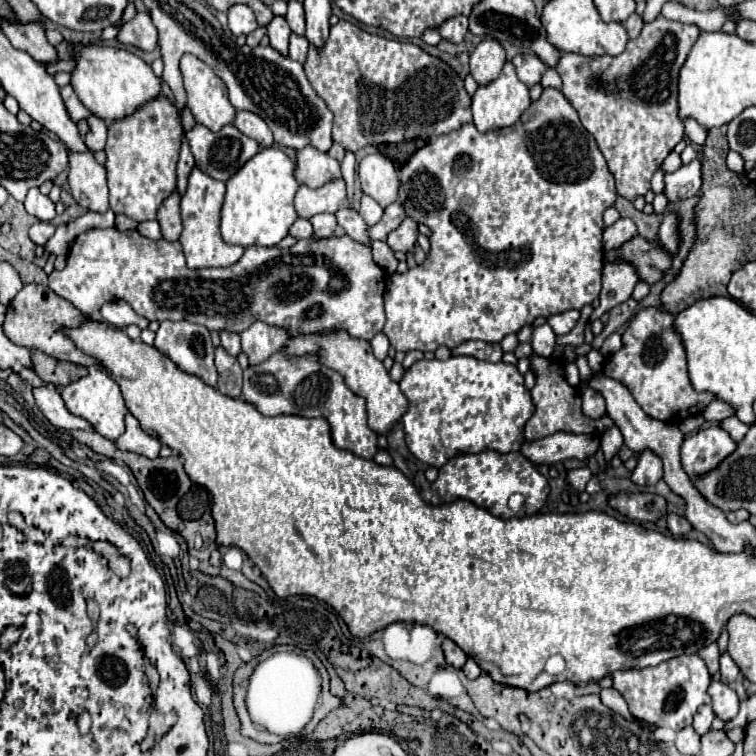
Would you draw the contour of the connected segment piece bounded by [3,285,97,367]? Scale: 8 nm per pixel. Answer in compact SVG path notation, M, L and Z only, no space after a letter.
M25 285L7 307L3 331L13 343L23 345L27 349L43 351L59 361L71 361L87 367L97 365L97 361L83 355L67 335L59 333L61 327L75 327L81 323L83 323L83 313L79 313L69 301L61 301L61 297L53 293L47 285Z

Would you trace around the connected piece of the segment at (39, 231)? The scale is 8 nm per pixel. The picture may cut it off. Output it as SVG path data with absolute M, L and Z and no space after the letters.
M35 223L31 229L29 229L29 237L31 237L31 241L33 243L37 243L37 245L45 245L51 237L53 237L53 233L55 233L55 227L51 225L51 223Z

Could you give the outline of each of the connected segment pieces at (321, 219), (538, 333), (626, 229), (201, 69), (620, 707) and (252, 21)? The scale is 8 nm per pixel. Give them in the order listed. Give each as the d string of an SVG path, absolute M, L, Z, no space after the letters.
M331 213L313 215L309 221L311 221L313 233L317 237L331 237L337 231L337 221L335 221L335 215L331 215Z
M543 323L543 325L539 325L539 327L533 329L531 347L541 357L549 357L555 351L555 341L557 341L557 337L555 337L553 329L547 323Z
M619 219L617 223L613 223L611 227L605 229L603 247L605 247L605 251L617 251L637 235L639 235L637 227L631 219Z
M185 53L181 57L181 75L183 75L183 85L187 91L187 107L191 109L193 117L197 123L205 125L211 131L219 131L221 127L233 123L235 119L235 109L229 103L229 93L227 93L227 85L215 75L215 71L211 67L207 67L203 61L199 61L195 55Z
M609 687L609 689L601 689L601 701L603 701L609 709L613 709L615 713L619 713L619 715L627 717L629 721L633 721L631 713L629 713L629 709L627 709L627 703L625 703L623 695L621 695L617 689L613 689L613 687Z
M233 5L227 11L229 17L229 29L233 35L249 35L259 27L255 13L247 5Z

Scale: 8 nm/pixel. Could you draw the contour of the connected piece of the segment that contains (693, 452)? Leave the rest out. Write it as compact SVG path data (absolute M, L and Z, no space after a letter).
M707 425L681 445L681 465L689 477L701 477L713 471L725 457L737 449L731 435L719 425Z

